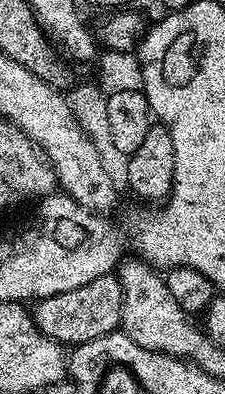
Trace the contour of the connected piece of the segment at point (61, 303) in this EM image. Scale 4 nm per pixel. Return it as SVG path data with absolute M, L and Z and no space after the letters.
M107 275L76 287L76 291L64 291L60 295L43 297L33 306L34 324L38 330L66 347L83 345L85 341L115 332L122 323L122 285L117 276Z

